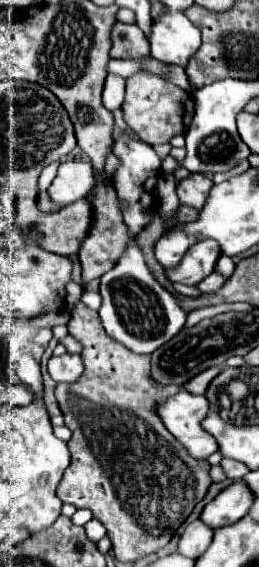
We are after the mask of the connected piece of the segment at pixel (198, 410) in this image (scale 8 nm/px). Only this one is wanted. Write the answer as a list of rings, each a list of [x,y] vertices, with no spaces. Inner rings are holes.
[[[181,390],[161,404],[157,412],[167,430],[189,450],[193,458],[209,458],[219,450],[217,440],[201,426],[205,414],[209,412],[209,400],[205,396]]]

